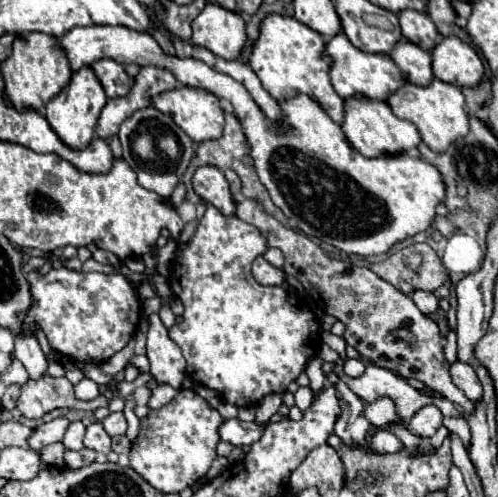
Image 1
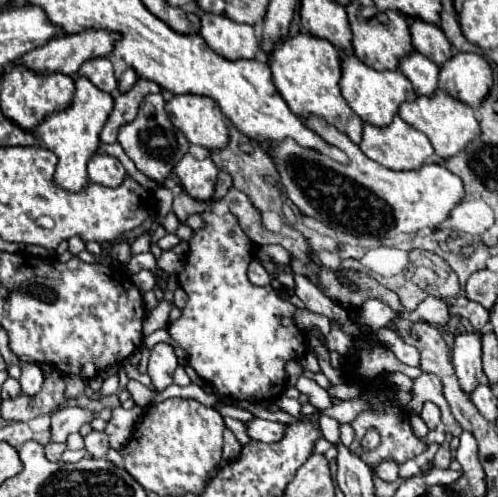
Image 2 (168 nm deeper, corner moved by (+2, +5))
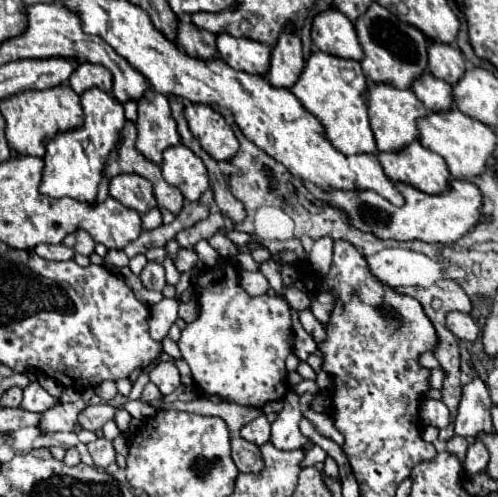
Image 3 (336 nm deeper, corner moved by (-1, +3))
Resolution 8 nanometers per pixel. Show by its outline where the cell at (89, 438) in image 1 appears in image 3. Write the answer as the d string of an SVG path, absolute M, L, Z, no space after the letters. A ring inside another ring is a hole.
M97 438L95 442L87 444L89 454L93 456L93 462L97 468L107 468L111 462L115 462L115 448L113 442L107 438Z

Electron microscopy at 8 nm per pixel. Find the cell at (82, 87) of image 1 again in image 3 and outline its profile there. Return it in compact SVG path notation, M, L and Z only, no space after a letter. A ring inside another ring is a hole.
M99 88L85 90L81 94L81 106L85 114L83 124L79 128L59 132L47 144L47 154L43 158L45 170L43 170L39 192L47 194L49 198L69 196L81 202L93 202L97 196L101 172L105 168L105 156L109 154L109 148L117 144L117 132L121 132L125 124L121 102L117 102L107 92L101 92Z

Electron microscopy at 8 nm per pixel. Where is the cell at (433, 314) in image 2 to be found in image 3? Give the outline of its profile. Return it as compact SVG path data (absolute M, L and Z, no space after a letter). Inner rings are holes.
M449 312L445 316L445 324L457 338L463 338L463 340L475 340L479 334L479 328L473 322L471 314L465 314L465 312Z

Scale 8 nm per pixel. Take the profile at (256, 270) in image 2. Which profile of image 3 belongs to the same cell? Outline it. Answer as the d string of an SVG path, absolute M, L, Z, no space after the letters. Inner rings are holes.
M241 272L239 282L249 296L261 296L269 292L269 282L261 272Z

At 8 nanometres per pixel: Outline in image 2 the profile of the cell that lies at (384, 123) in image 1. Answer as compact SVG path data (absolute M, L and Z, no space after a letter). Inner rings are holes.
M396 116L392 120L392 124L386 128L376 128L376 126L364 124L364 136L360 142L360 150L368 158L372 158L374 162L378 162L390 170L420 170L434 156L434 148L430 144L430 140L422 132L408 126L400 116Z

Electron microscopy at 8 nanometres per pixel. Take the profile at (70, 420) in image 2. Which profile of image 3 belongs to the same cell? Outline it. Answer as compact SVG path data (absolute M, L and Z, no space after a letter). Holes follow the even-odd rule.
M97 404L97 406L87 406L79 418L77 418L77 424L83 428L83 430L99 430L107 420L111 420L115 416L115 410L113 406L107 406L107 404Z

